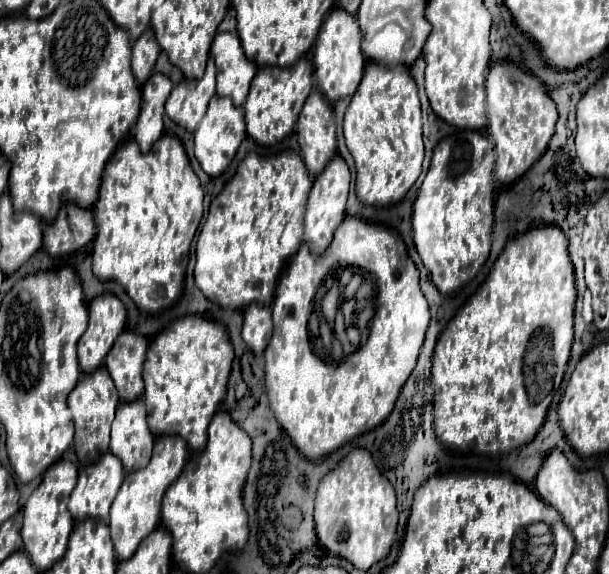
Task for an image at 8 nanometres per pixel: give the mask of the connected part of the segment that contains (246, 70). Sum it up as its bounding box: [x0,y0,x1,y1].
[210,34,256,106]

